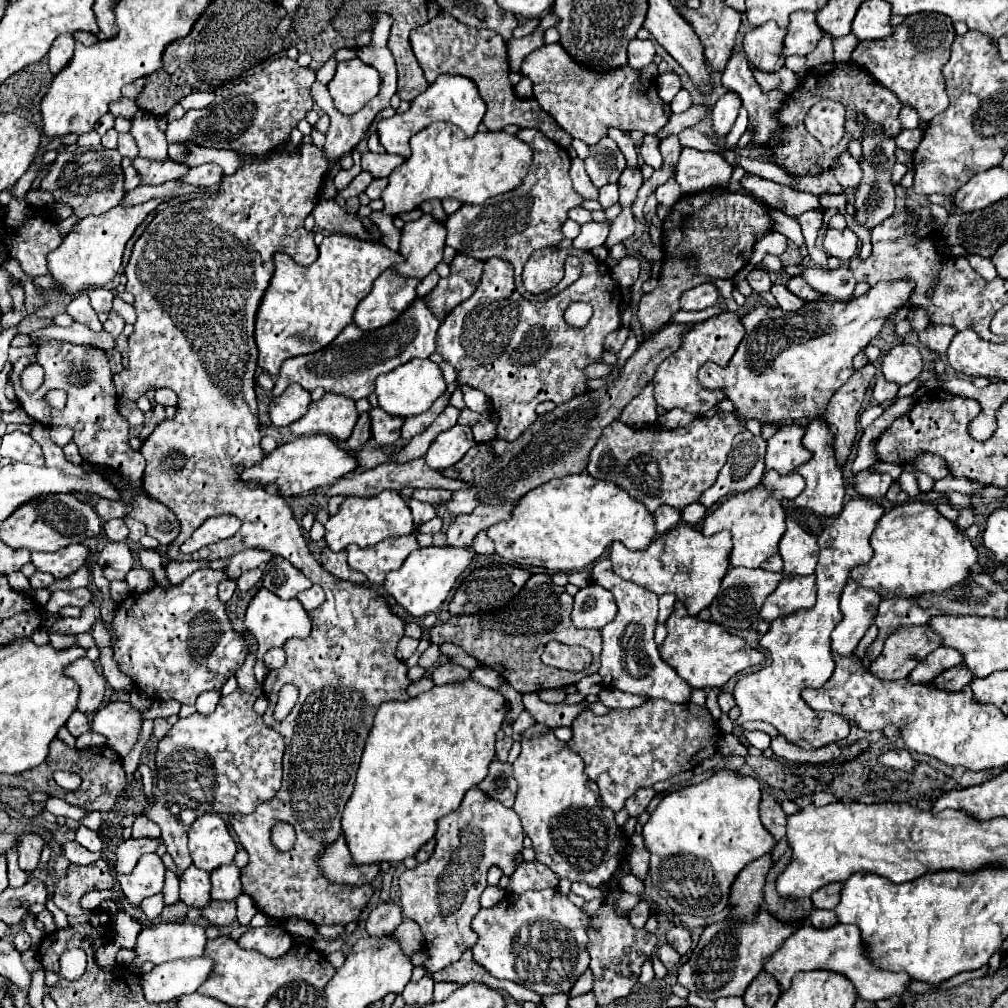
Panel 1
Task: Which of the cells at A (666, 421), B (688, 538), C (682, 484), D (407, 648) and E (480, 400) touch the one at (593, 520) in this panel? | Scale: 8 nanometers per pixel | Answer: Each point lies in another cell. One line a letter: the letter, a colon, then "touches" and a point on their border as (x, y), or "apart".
A: apart
B: touches (630, 548)
C: touches (622, 489)
D: apart
E: apart

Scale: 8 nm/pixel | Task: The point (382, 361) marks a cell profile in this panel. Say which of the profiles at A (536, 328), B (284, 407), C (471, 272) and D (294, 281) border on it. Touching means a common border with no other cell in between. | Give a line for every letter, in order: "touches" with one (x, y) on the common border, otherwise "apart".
A: touches (435, 337)
B: touches (290, 384)
C: touches (432, 310)
D: touches (310, 352)

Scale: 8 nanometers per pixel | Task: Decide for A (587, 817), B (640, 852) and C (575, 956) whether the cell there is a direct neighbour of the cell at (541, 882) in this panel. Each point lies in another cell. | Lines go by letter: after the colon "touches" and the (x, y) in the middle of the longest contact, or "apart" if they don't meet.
A: touches (549, 868)
B: apart
C: touches (531, 889)

